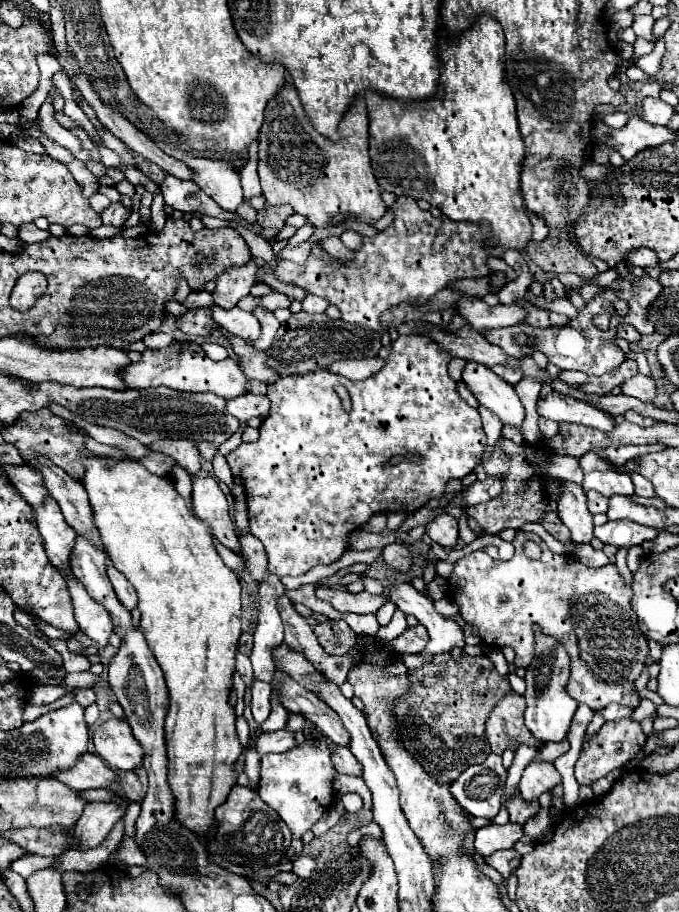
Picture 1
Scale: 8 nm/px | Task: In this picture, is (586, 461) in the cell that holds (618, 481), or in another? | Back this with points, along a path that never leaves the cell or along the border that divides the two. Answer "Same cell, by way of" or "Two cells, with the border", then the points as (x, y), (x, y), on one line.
Two cells, with the border (584, 473), (591, 473), (593, 470), (605, 471), (611, 468), (615, 468)

